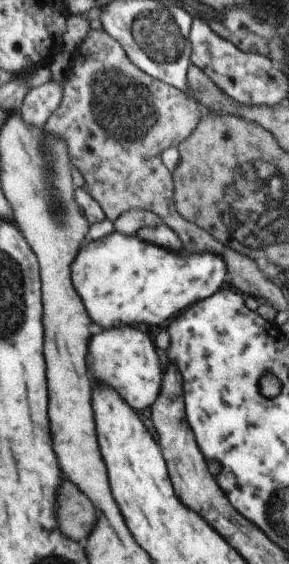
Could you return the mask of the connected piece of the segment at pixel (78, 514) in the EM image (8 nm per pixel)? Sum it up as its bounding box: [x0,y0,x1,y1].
[56,481,98,541]

